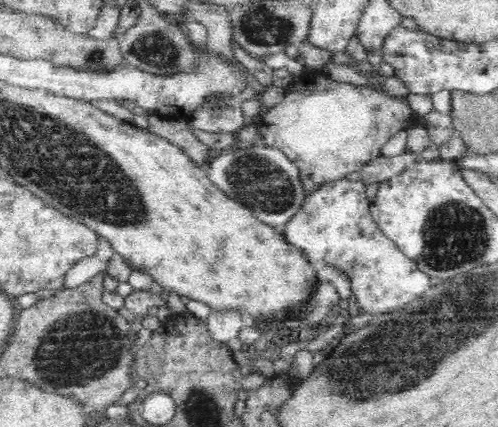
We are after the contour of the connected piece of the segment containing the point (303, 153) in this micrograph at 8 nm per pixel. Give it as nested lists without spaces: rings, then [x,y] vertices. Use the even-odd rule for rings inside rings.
[[[314,73],[310,76],[294,78],[281,86],[285,95],[283,101],[278,103],[276,107],[269,109],[264,115],[262,122],[257,126],[257,134],[264,141],[263,145],[265,147],[282,151],[282,153],[288,157],[288,160],[298,168],[298,176],[302,182],[303,192],[307,196],[310,195],[312,191],[320,189],[322,185],[326,185],[326,183],[344,179],[354,172],[362,172],[363,168],[369,162],[375,161],[382,156],[382,147],[392,135],[406,127],[410,127],[410,125],[414,126],[419,121],[419,118],[411,111],[406,99],[396,99],[396,97],[389,96],[384,92],[374,90],[369,85],[352,85],[346,82],[333,81],[327,74]]]

